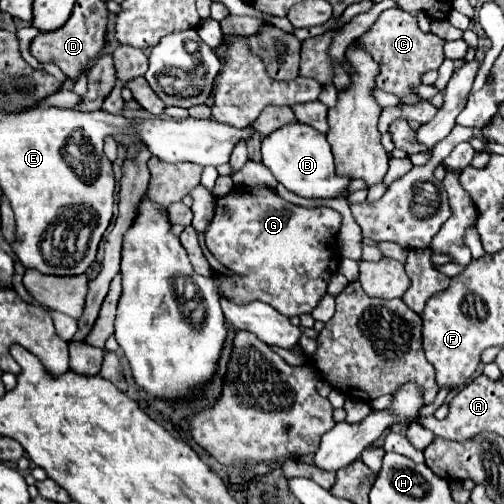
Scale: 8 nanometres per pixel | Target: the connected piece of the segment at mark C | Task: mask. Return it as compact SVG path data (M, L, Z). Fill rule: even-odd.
M400 8L384 10L374 22L374 26L358 40L362 48L366 48L372 54L372 58L380 64L380 76L376 78L378 88L400 96L406 104L418 100L418 94L412 90L412 86L420 84L420 76L428 70L440 68L440 64L444 62L444 40L434 34L424 34L418 28L416 18Z

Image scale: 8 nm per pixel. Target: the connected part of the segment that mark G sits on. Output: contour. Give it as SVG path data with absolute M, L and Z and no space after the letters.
M238 186L234 188L232 192L228 192L226 196L220 196L216 198L216 204L214 204L214 218L210 220L210 226L206 228L204 236L206 236L206 246L210 250L210 254L232 274L216 274L214 280L216 280L216 286L218 286L218 292L226 298L230 298L230 302L236 302L236 304L248 304L250 300L262 300L266 304L270 304L272 308L276 308L280 314L284 314L286 318L292 318L292 316L302 316L302 314L312 314L312 310L318 306L318 302L324 298L326 294L326 288L328 288L328 282L332 278L332 274L338 270L338 242L336 242L336 234L340 230L340 222L342 222L342 216L332 210L332 208L304 208L304 206L296 206L296 204L290 204L288 200L280 198L278 192L274 188L266 188L266 186L252 186L252 188L244 188L244 186Z

